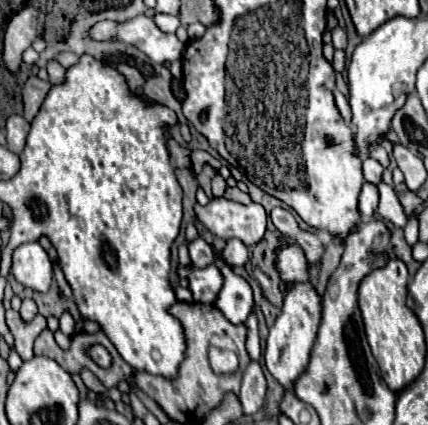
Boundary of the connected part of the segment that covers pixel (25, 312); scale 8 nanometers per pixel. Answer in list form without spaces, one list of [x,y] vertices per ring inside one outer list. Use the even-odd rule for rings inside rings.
[[[23,299],[23,305],[21,305],[19,313],[21,313],[23,321],[31,321],[31,319],[37,315],[37,305],[35,305],[35,301],[33,301],[33,299]]]

